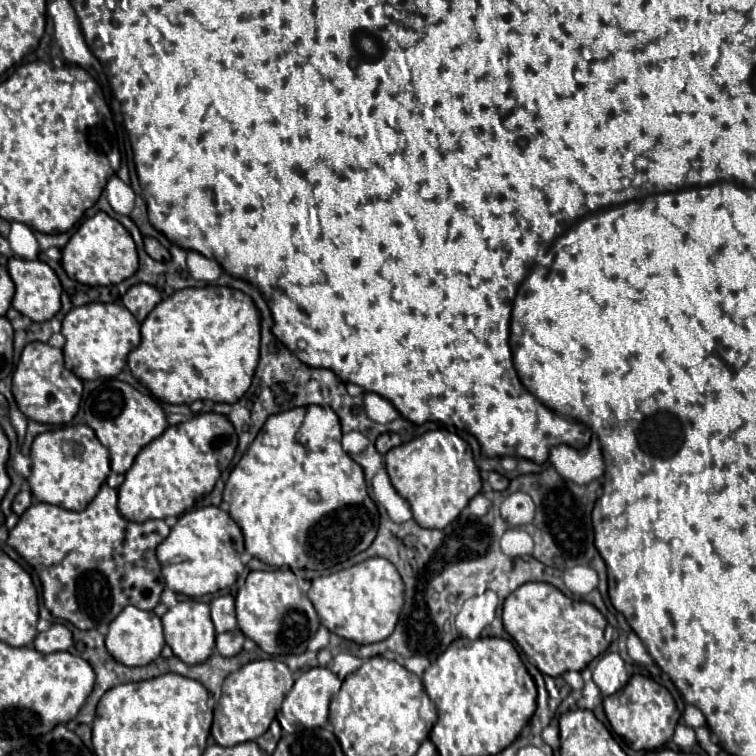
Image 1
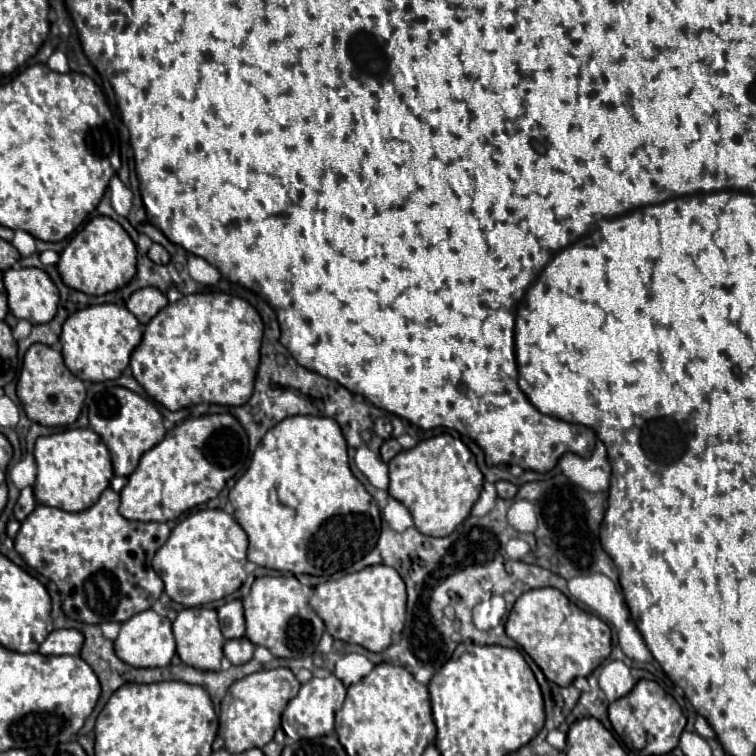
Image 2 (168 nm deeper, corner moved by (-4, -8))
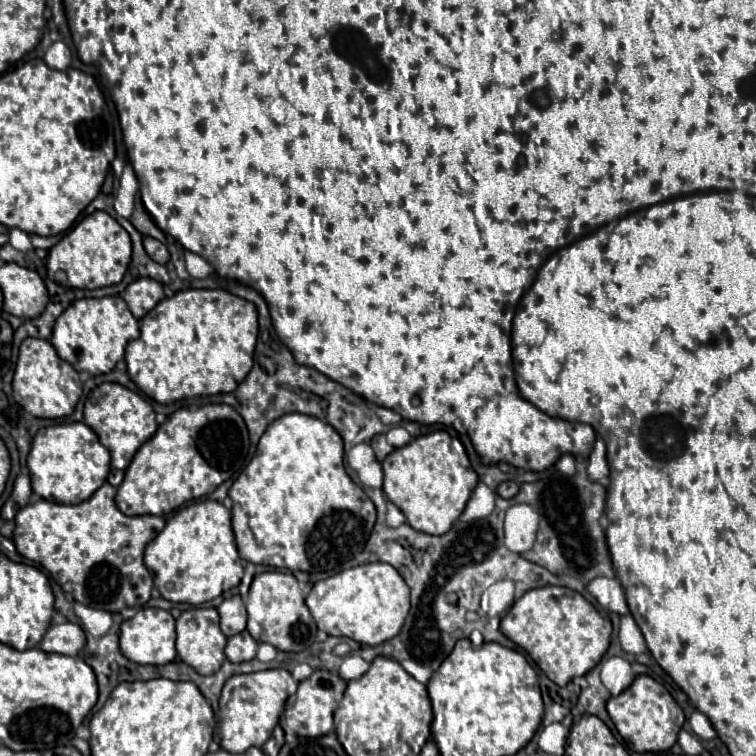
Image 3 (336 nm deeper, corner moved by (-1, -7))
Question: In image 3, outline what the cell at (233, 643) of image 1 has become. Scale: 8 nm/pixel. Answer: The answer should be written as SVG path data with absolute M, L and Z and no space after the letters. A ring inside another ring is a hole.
M237 633L233 637L229 637L227 647L225 647L225 655L229 661L233 663L241 663L241 661L251 661L257 653L257 641L247 633Z

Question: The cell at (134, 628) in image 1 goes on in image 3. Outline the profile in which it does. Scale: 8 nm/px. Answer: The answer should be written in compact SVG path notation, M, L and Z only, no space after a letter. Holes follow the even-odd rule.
M143 607L121 625L121 651L123 655L139 665L167 665L175 659L175 619L165 609Z

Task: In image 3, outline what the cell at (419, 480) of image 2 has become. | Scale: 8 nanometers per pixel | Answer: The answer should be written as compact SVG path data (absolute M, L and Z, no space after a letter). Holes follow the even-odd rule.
M433 431L415 437L405 447L395 449L385 457L383 465L383 493L407 517L407 523L427 535L443 535L453 521L463 513L469 495L479 483L465 447L447 431Z

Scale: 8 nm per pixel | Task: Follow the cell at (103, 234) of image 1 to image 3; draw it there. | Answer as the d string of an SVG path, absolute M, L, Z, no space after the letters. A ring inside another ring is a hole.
M95 211L83 217L47 255L47 277L63 287L99 289L115 285L123 279L131 261L129 233L105 211Z

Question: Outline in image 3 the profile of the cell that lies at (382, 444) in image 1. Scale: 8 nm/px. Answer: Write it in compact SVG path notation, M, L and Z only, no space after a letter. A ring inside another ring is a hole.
M377 435L377 437L373 437L373 441L371 441L371 447L373 447L373 451L375 451L375 457L379 459L379 461L383 461L391 451L393 451L393 447L385 441L385 435Z

